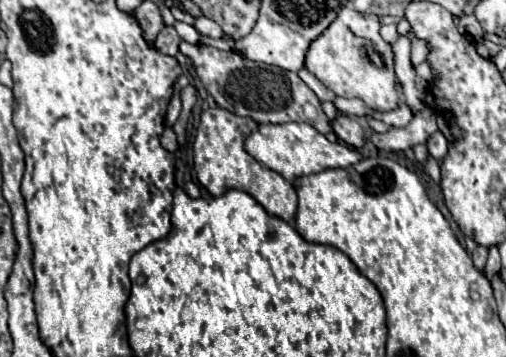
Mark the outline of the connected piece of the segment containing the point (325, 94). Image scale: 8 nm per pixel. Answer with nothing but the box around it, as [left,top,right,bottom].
[298,68,335,101]

